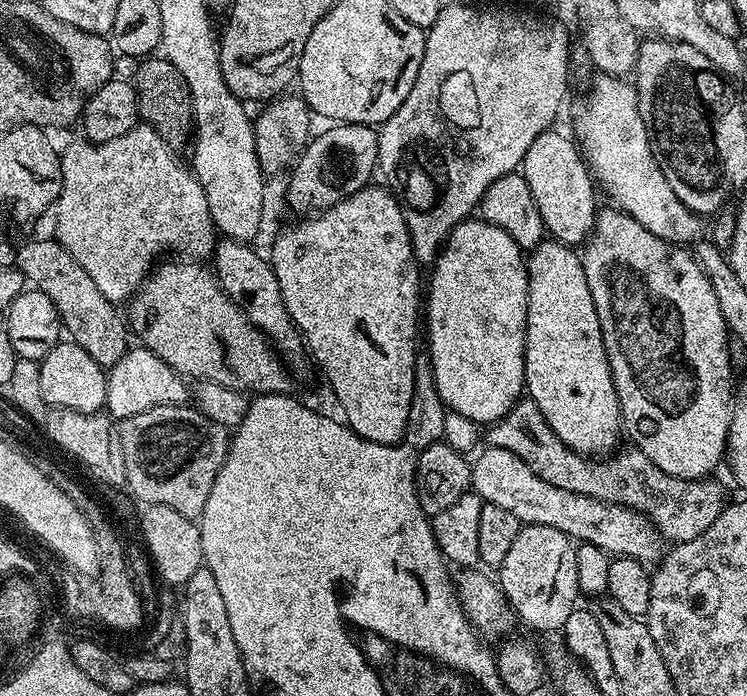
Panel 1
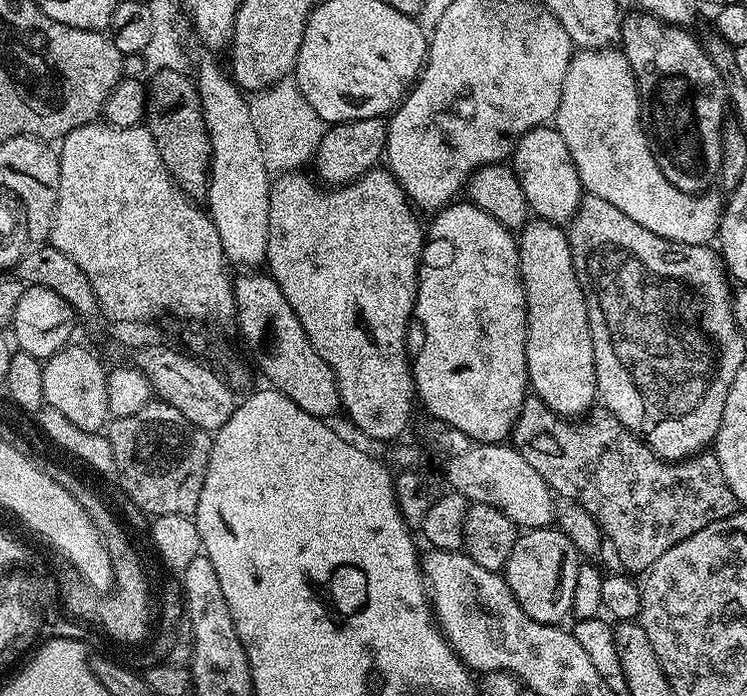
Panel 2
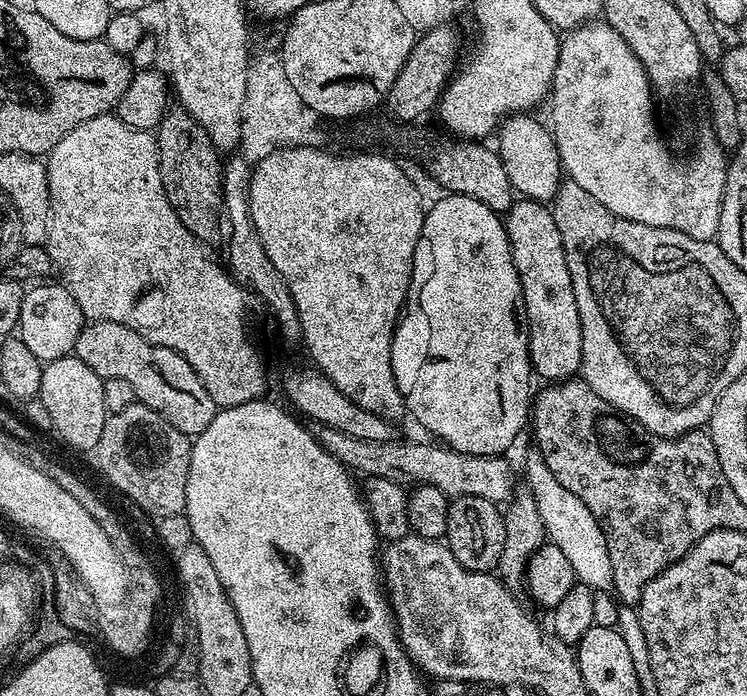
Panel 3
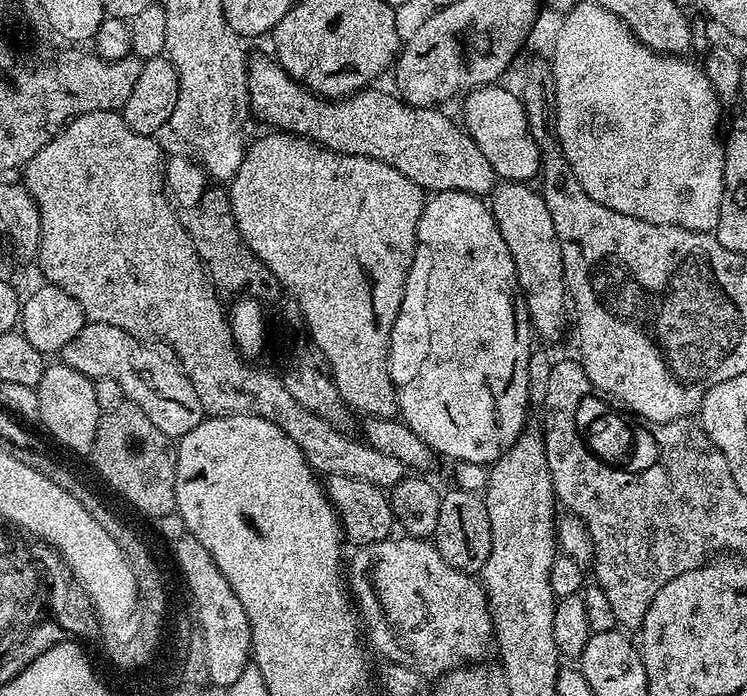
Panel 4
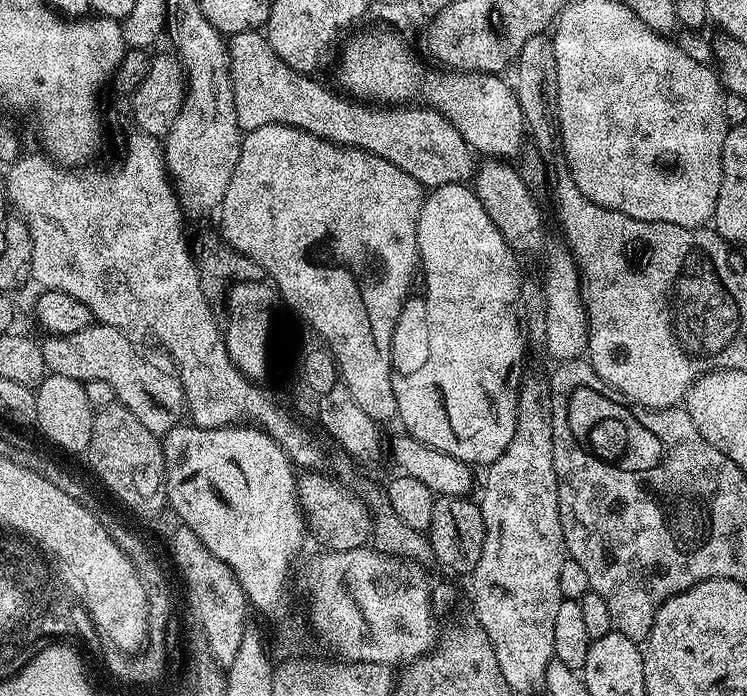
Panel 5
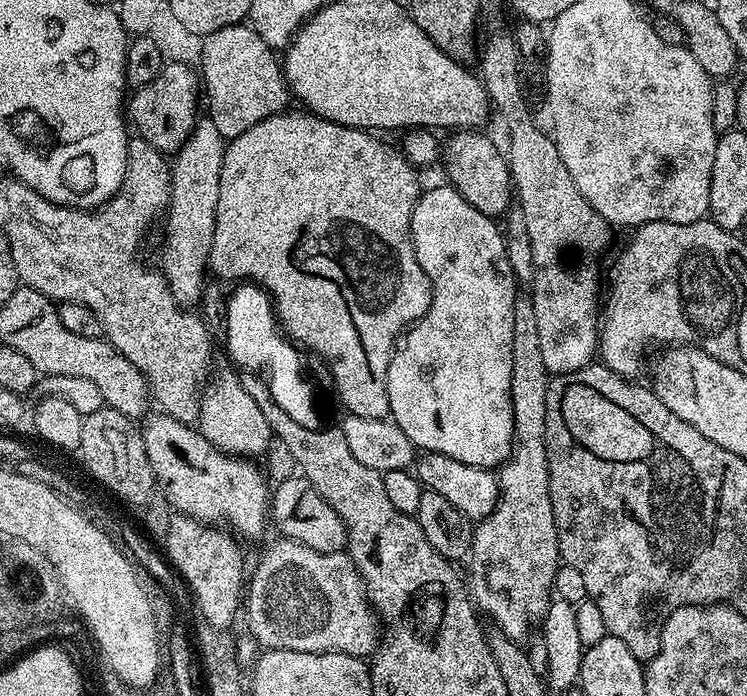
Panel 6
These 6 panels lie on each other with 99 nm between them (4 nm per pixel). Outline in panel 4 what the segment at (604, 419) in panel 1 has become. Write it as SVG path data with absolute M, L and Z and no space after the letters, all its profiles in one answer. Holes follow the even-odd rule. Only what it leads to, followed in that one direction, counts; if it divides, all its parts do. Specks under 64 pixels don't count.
M505 180L497 183L490 193L492 217L514 258L516 277L520 291L524 293L524 303L528 306L528 318L537 337L556 340L564 332L564 323L570 320L570 297L564 283L562 250L550 210L546 210L544 197L535 187L524 182Z

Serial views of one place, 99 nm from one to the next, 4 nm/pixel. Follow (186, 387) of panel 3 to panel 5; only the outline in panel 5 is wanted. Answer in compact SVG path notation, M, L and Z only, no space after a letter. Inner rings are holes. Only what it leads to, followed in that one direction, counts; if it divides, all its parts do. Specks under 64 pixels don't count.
M93 322L86 330L78 330L78 334L48 336L40 349L51 374L66 374L66 378L81 382L110 382L110 390L114 390L119 404L130 410L130 414L134 414L146 430L162 438L183 421L180 419L185 419L184 387L169 369L168 373L166 369L143 360L139 350L131 343L135 344L128 333L120 332L114 326Z

